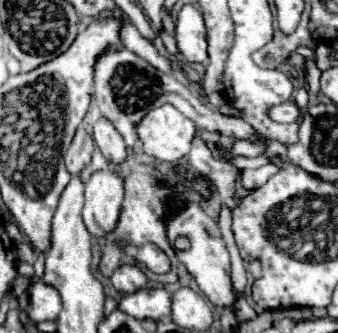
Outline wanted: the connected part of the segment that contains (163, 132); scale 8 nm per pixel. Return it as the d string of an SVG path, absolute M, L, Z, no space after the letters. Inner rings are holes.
M165 104L151 110L139 122L137 134L145 154L175 164L189 154L195 124L191 124L191 120L187 120L177 108Z

